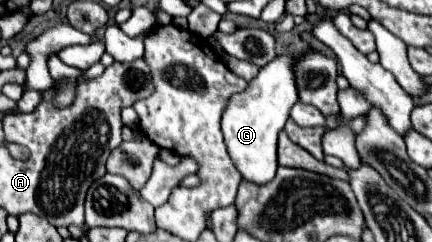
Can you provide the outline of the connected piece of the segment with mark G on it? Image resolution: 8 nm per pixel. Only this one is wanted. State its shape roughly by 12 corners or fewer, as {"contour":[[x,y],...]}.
{"contour":[[287,52],[231,96],[221,130],[241,178],[267,184],[299,100]]}

